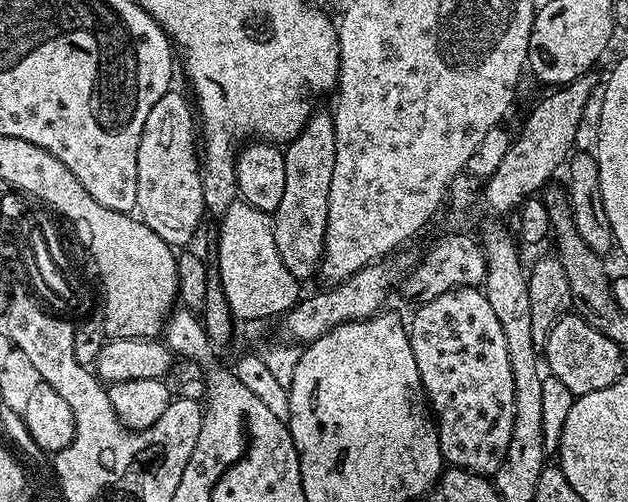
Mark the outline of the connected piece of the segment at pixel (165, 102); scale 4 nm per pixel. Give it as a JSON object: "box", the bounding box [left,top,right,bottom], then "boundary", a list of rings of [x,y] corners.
{"box":[137,90,207,250],"boundary":[[[170,90],[151,106],[147,114],[147,122],[143,122],[143,134],[139,138],[139,182],[137,183],[137,207],[139,219],[163,242],[167,242],[174,249],[181,250],[193,240],[193,235],[197,232],[197,227],[201,224],[201,219],[206,219],[207,213],[203,202],[203,182],[201,173],[203,171],[202,161],[199,159],[199,136],[193,133],[195,128],[195,108],[190,97],[185,96],[176,90]]]}

